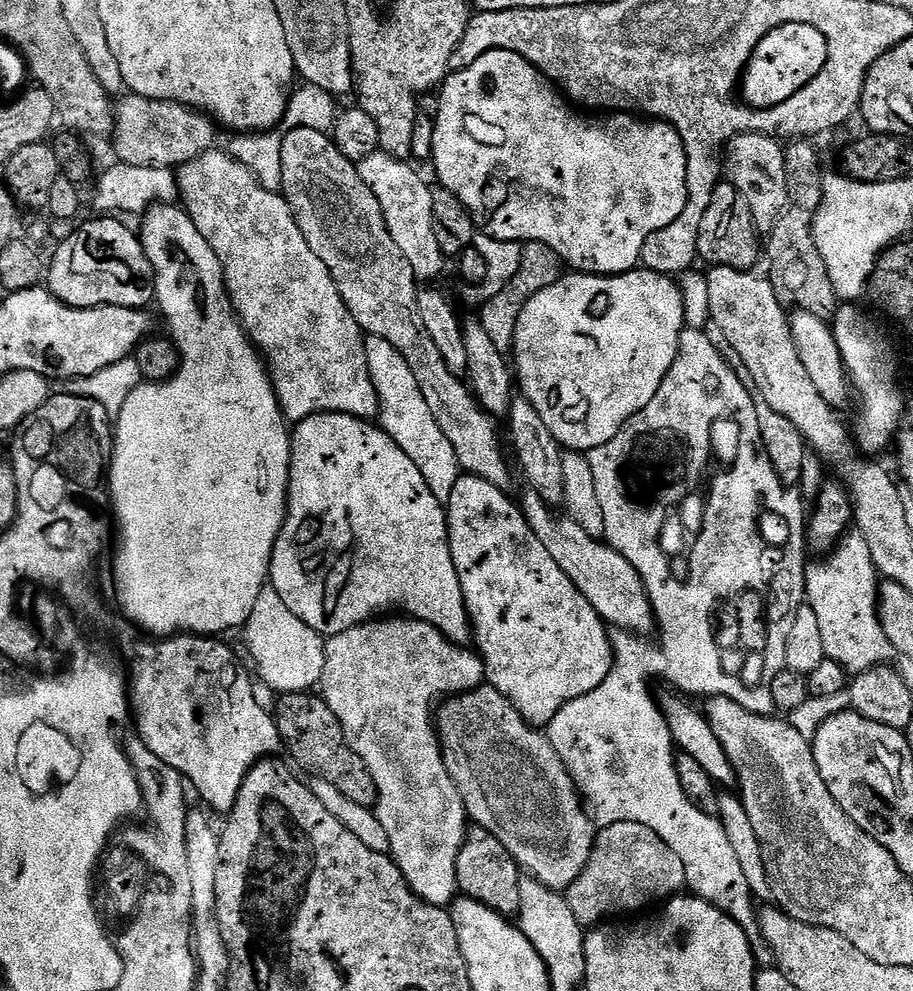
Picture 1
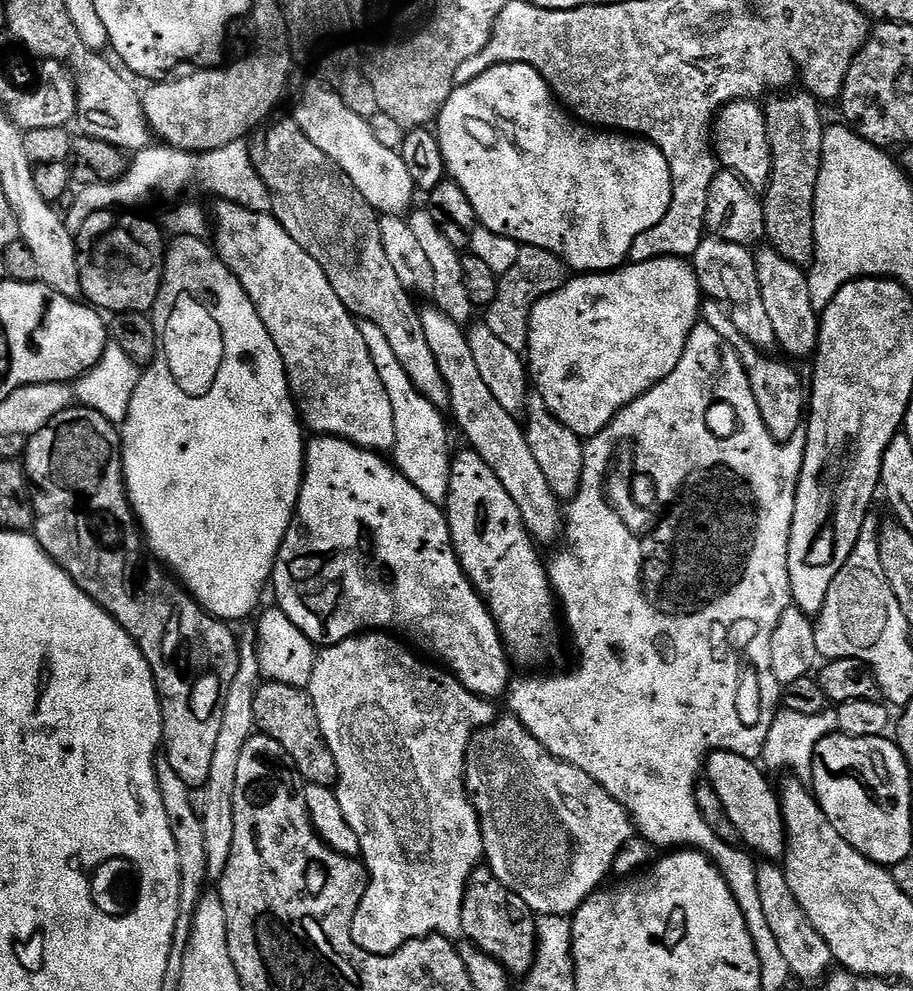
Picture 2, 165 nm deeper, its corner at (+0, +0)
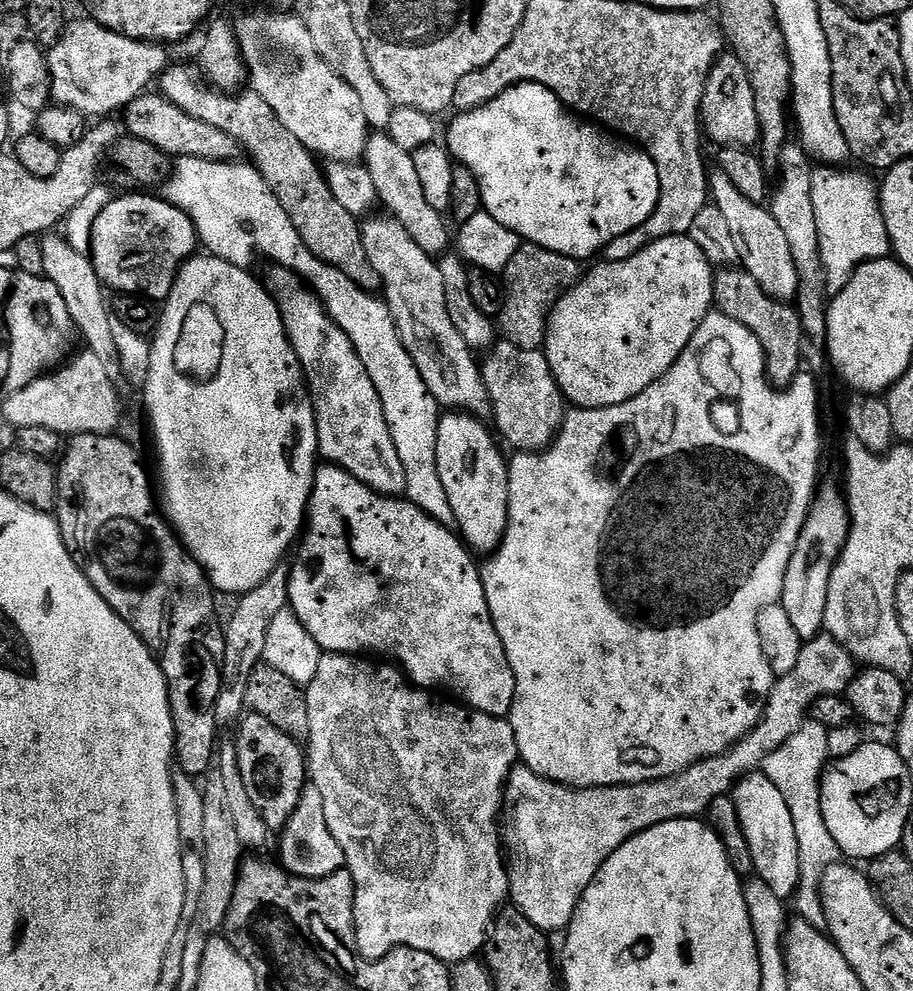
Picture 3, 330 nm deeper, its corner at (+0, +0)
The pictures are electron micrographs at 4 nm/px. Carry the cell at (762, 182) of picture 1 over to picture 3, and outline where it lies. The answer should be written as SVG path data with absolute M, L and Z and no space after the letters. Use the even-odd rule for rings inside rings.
M735 54L721 55L710 70L700 103L703 131L716 146L756 146L760 142L760 123L754 90L744 63Z

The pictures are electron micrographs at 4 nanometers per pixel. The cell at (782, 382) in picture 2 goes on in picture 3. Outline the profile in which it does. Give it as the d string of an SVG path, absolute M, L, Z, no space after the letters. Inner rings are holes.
M724 266L712 277L712 302L715 311L742 322L758 338L764 351L768 379L777 389L784 390L801 375L800 351L806 345L800 315L791 303L776 300L748 272L740 266Z

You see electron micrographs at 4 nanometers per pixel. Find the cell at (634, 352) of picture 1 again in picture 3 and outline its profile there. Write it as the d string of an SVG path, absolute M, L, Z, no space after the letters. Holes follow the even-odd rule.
M691 235L667 236L646 246L634 258L603 262L580 281L552 308L543 353L552 377L569 405L577 408L605 408L630 402L654 382L662 379L678 362L692 341L692 335L713 307L713 265L692 241Z

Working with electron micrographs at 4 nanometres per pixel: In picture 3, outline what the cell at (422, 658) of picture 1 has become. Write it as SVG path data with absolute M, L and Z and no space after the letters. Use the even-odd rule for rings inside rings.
M330 652L321 655L318 674L314 674L314 678L306 686L306 695L310 714L310 730L306 741L306 772L311 784L318 786L318 794L322 794L326 826L330 826L330 834L334 834L334 838L338 838L338 846L342 846L346 870L352 875L356 887L352 927L356 929L357 953L365 960L380 960L399 946L410 948L414 952L434 954L434 958L443 960L445 964L455 965L458 960L456 940L463 936L487 937L496 913L505 907L510 896L506 853L502 843L502 809L504 788L520 760L511 719L475 712L473 708L459 702L443 704L436 697L439 695L410 686L408 677L399 667L388 662L377 662L372 658L361 658L356 654Z

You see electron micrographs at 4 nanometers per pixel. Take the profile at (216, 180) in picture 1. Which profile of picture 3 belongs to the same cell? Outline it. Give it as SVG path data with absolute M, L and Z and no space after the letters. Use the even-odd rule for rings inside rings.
M276 266L271 270L266 287L280 308L284 329L298 354L304 380L312 394L319 455L327 463L336 464L358 478L380 496L403 497L406 493L406 470L402 470L402 458L398 458L398 450L382 410L382 398L378 398L378 390L374 382L370 382L370 374L366 374L362 358L358 358L350 338L328 317L320 299L306 287L301 277L288 268Z

